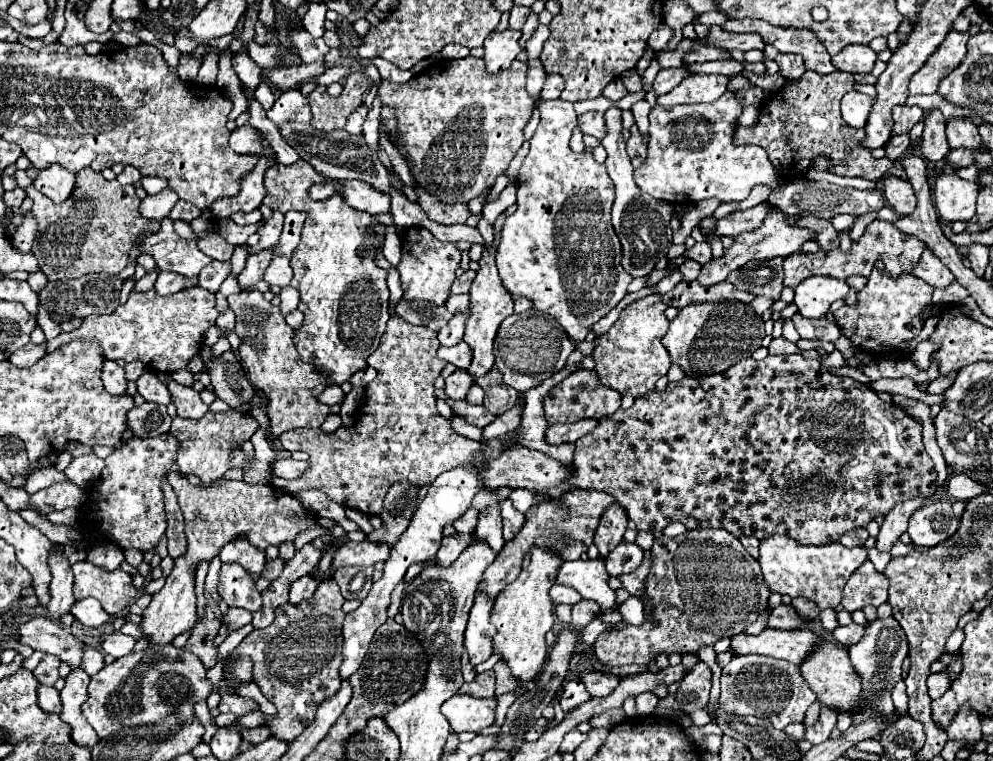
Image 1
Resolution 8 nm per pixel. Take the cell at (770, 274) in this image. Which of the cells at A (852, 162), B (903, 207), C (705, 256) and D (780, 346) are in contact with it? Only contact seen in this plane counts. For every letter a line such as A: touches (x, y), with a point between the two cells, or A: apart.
A: apart
B: apart
C: apart
D: apart

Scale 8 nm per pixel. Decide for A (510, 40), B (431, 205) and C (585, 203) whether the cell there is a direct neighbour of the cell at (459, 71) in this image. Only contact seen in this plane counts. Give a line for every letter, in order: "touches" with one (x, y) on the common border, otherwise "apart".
A: touches (495, 73)
B: touches (437, 196)
C: touches (526, 85)

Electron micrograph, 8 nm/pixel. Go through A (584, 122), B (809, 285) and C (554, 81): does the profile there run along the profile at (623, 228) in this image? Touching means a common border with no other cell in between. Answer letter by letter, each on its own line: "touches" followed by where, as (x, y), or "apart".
A: touches (605, 127)
B: apart
C: apart

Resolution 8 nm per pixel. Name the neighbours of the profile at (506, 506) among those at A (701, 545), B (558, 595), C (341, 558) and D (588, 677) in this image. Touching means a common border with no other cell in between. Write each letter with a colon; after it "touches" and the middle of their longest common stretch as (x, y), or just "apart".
A: apart
B: apart
C: apart
D: apart

